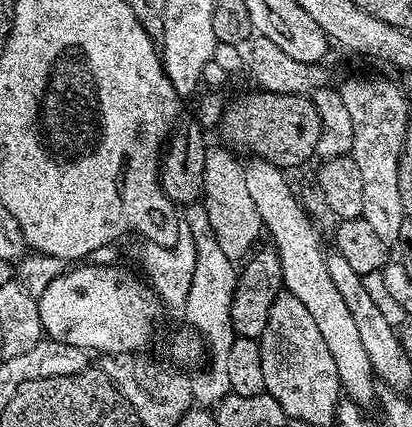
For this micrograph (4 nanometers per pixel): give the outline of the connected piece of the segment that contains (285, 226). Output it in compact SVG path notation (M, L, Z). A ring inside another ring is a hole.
M252 163L251 167L245 168L248 194L256 205L256 213L260 213L265 234L270 234L269 242L280 257L283 288L292 297L297 297L304 309L308 309L312 321L316 321L316 329L320 329L320 337L324 337L324 345L328 345L328 353L332 353L332 361L336 361L338 382L345 398L357 407L369 408L369 403L374 399L376 376L359 336L358 326L328 273L327 254L322 251L318 241L319 232L306 215L295 188L290 188L290 183L286 180L287 172L274 163Z

